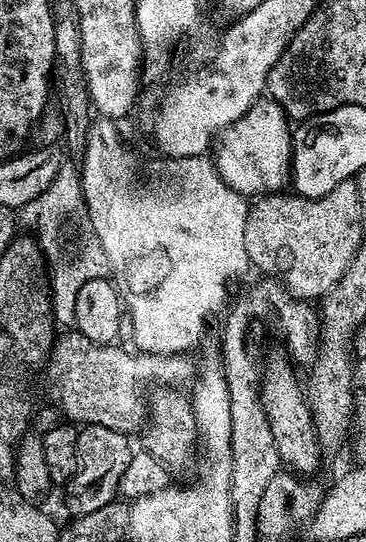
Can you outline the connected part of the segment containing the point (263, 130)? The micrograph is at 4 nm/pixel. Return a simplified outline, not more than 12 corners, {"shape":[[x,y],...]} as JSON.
{"shape":[[260,100],[218,135],[214,168],[236,192],[290,182],[292,126]]}

